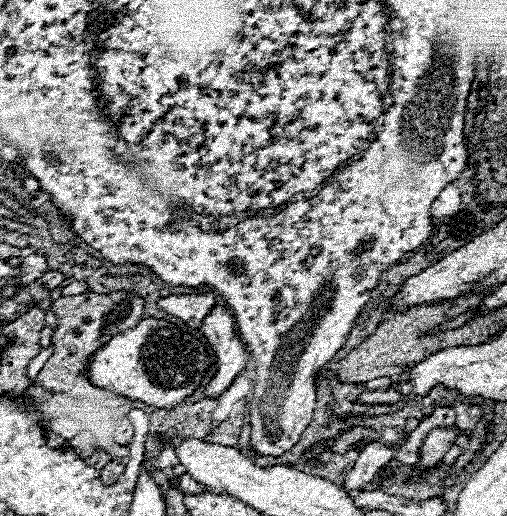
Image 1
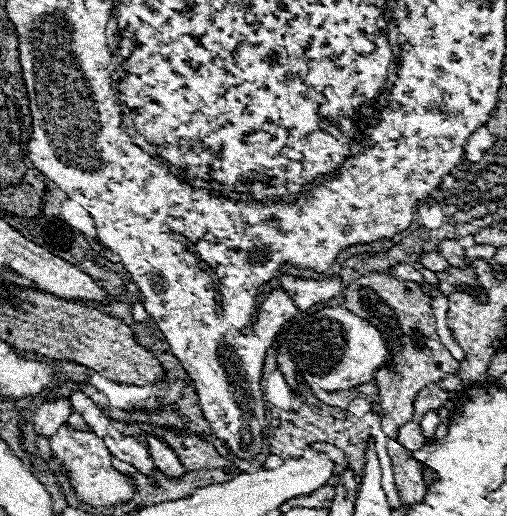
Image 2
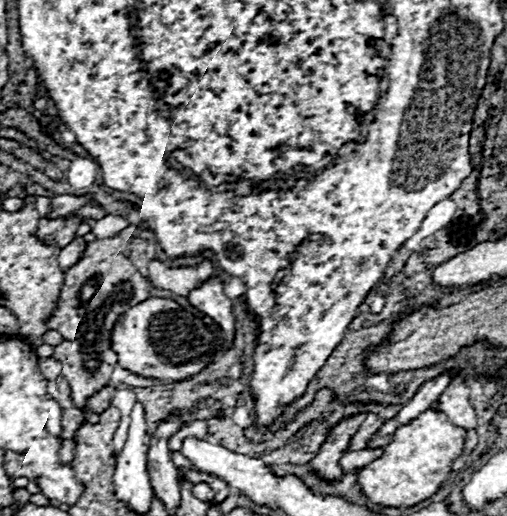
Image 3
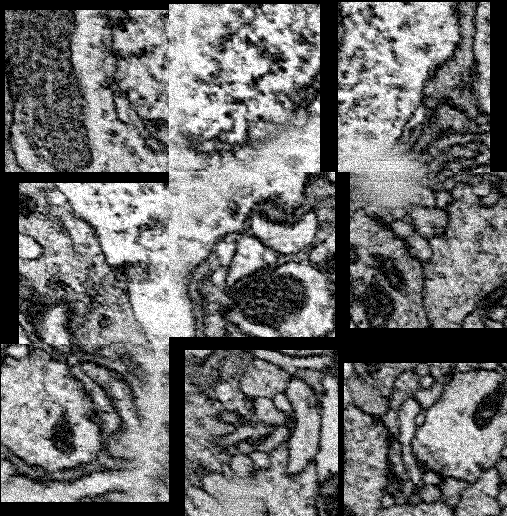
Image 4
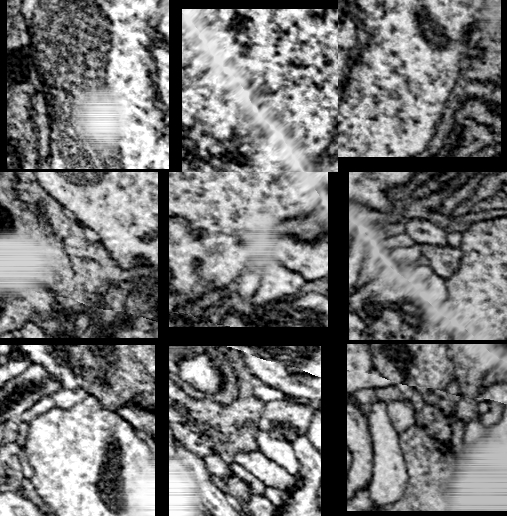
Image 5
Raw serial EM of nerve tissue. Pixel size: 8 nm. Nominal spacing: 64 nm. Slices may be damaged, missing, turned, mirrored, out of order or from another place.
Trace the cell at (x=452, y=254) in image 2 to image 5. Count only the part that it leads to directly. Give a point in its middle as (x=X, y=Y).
(x=422, y=233)

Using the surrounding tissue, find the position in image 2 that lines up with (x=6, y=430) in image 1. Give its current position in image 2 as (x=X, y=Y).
(x=488, y=421)

